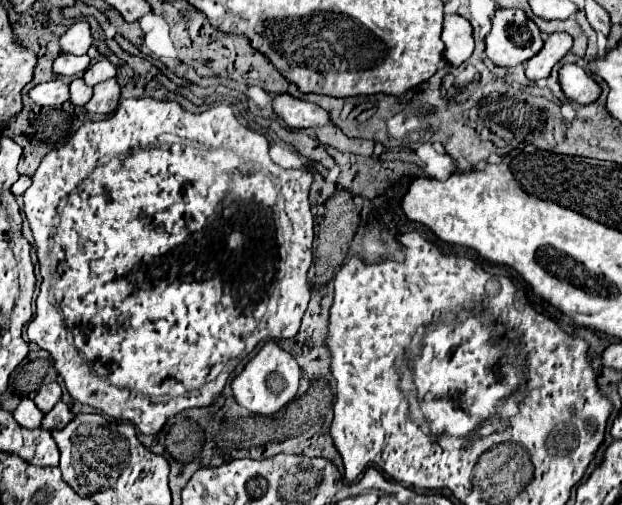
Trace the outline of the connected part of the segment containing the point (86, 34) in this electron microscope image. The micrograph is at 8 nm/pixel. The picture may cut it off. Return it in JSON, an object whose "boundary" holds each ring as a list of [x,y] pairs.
{"boundary":[[[77,22],[73,24],[61,38],[59,38],[59,44],[65,52],[69,54],[87,54],[87,50],[91,48],[91,28],[87,22]]]}

